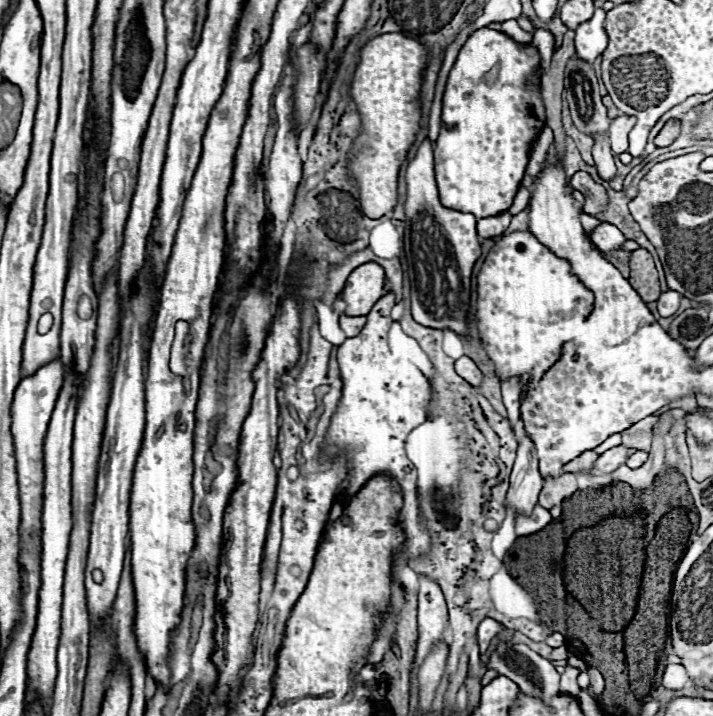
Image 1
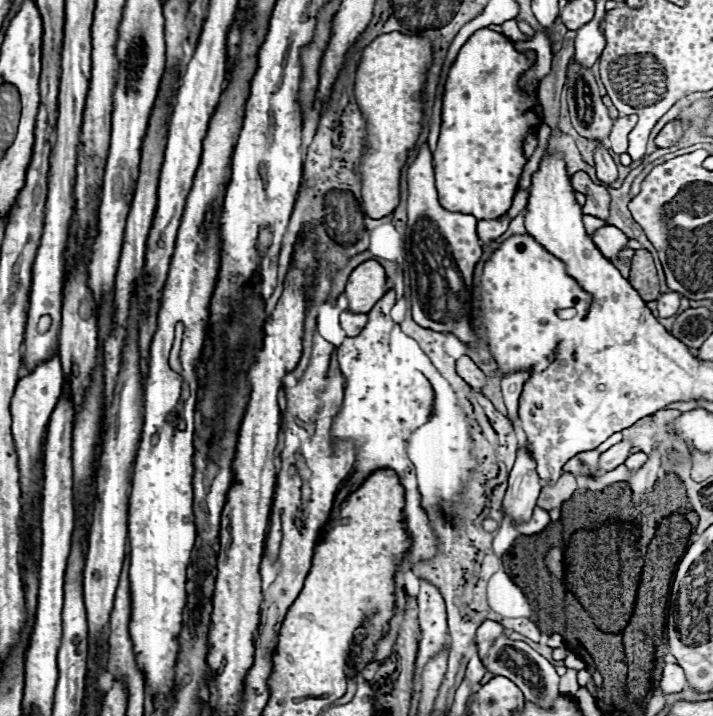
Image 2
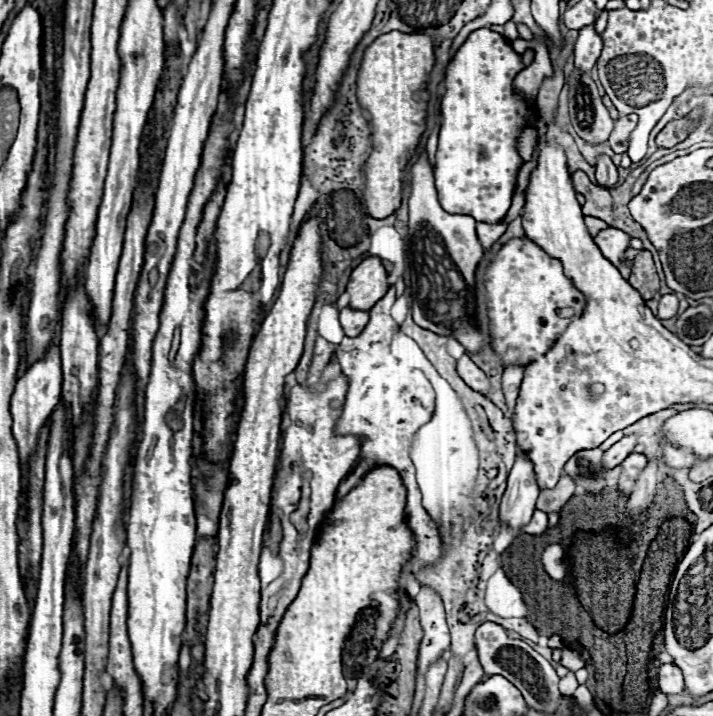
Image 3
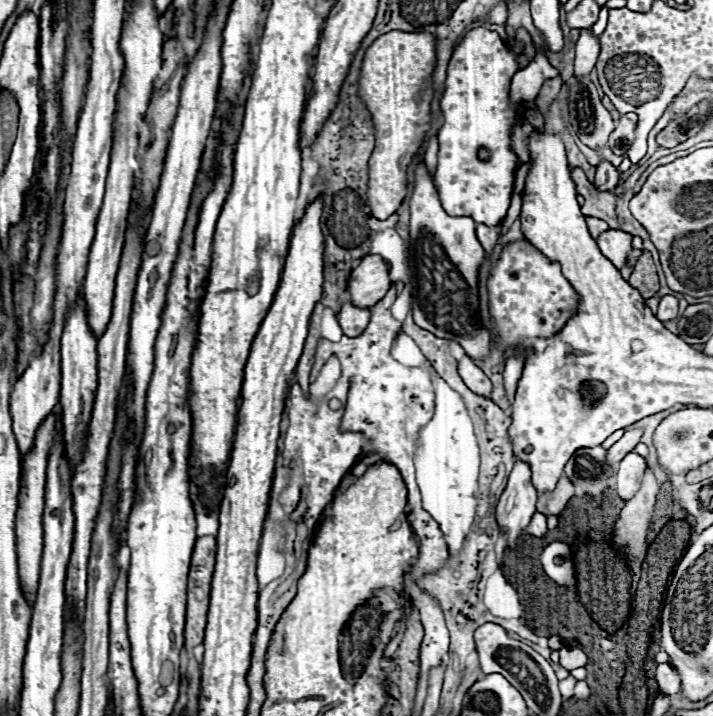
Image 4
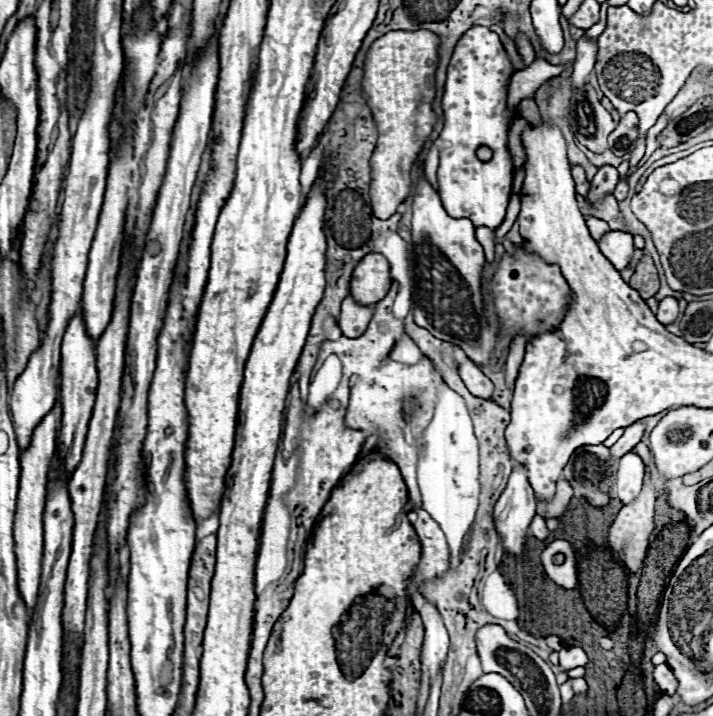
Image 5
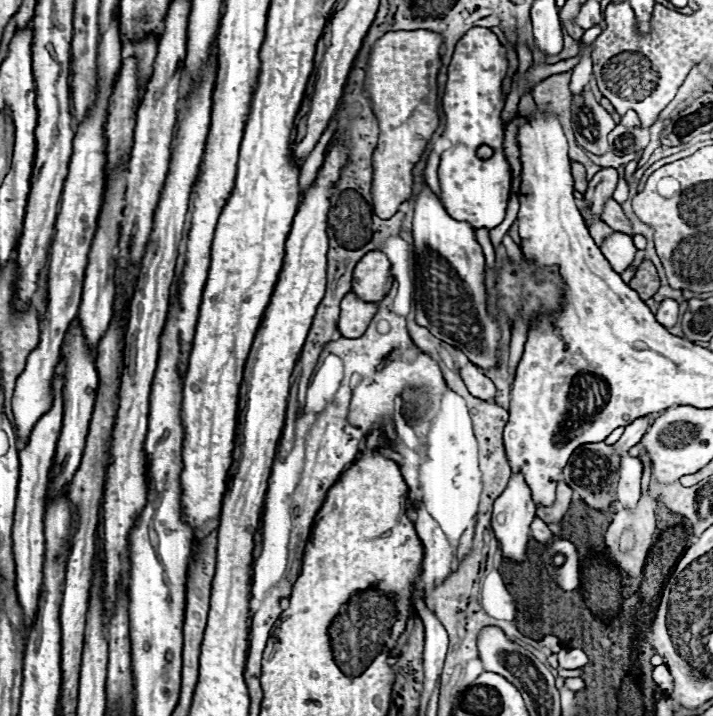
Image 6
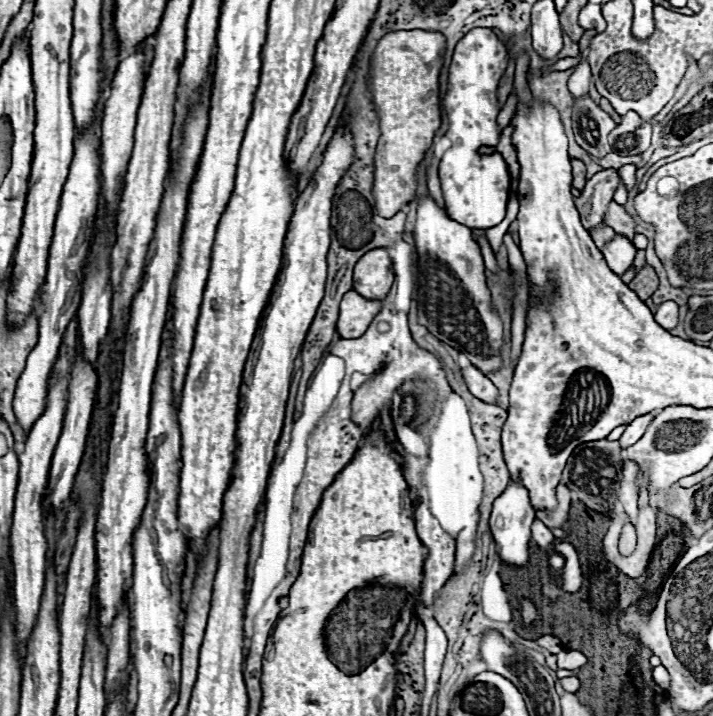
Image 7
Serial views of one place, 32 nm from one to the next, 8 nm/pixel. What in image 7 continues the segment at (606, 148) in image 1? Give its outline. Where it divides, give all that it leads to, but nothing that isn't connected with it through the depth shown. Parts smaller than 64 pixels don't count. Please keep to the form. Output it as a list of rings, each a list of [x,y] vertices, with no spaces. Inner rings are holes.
[[[614,168],[600,170],[586,182],[586,186],[580,194],[580,200],[576,198],[576,204],[578,202],[582,204],[578,210],[580,210],[580,216],[584,218],[586,228],[606,224],[604,222],[606,206],[612,200],[612,194],[618,188],[618,182],[620,182],[620,176]]]

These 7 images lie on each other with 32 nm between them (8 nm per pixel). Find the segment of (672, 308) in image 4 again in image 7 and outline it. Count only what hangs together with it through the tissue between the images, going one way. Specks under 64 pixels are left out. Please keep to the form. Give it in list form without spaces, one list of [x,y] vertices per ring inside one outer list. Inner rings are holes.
[[[672,300],[662,302],[662,304],[658,306],[654,318],[656,318],[656,322],[658,322],[662,328],[666,328],[666,330],[676,328],[676,324],[678,324],[678,304],[672,302]]]

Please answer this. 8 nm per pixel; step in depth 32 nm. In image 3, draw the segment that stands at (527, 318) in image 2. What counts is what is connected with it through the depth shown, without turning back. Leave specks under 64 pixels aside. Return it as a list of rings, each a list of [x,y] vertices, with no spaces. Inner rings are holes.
[[[528,236],[510,238],[484,274],[484,298],[488,308],[488,336],[490,346],[498,354],[502,368],[512,364],[528,366],[544,356],[554,340],[566,332],[572,320],[582,316],[586,296],[574,288],[574,282],[564,276],[560,260],[554,260]]]

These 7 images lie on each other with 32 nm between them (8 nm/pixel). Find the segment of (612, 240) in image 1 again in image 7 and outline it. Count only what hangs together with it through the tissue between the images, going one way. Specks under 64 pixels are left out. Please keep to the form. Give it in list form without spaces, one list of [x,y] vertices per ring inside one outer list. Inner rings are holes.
[[[614,236],[612,240],[608,240],[602,248],[602,254],[608,262],[608,266],[612,268],[612,272],[616,272],[618,276],[622,276],[634,260],[634,244],[626,238],[626,236]]]

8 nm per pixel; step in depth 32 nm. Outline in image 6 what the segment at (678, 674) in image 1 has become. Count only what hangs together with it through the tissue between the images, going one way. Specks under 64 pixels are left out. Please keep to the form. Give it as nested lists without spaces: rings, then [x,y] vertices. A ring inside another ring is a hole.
[[[660,664],[660,666],[654,668],[654,682],[656,682],[664,692],[668,692],[668,694],[674,690],[674,678],[672,678],[670,670],[668,670],[664,664]]]

